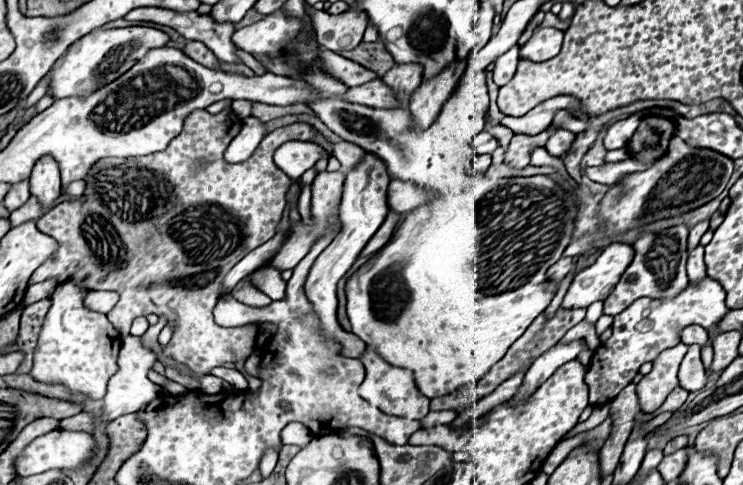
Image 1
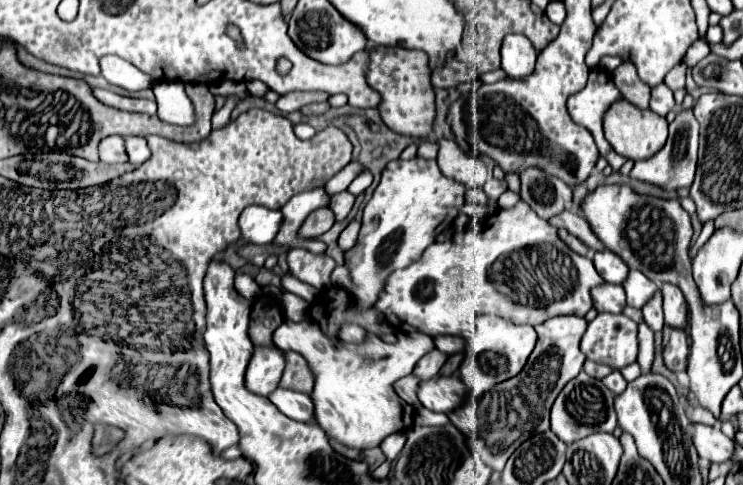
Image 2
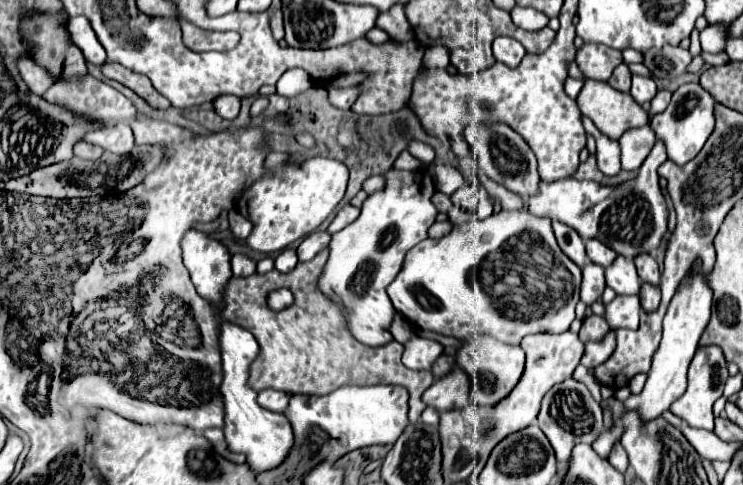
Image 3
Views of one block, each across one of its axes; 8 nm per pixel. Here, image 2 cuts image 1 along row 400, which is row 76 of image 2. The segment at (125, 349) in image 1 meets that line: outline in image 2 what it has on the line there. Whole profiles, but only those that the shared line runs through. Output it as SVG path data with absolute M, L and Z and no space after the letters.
M102 56L100 58L100 72L102 76L124 90L144 90L154 84L152 76L140 72L134 64L118 58L118 56Z

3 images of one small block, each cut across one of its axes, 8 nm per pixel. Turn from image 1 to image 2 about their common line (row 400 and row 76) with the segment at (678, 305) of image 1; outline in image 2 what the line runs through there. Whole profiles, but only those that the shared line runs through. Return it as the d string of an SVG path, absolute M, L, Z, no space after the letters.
M590 70L588 84L568 98L568 114L576 124L584 126L594 136L594 142L608 164L614 170L620 170L626 160L614 152L602 132L602 114L612 100L620 100L620 92L616 92L612 78L604 70Z

